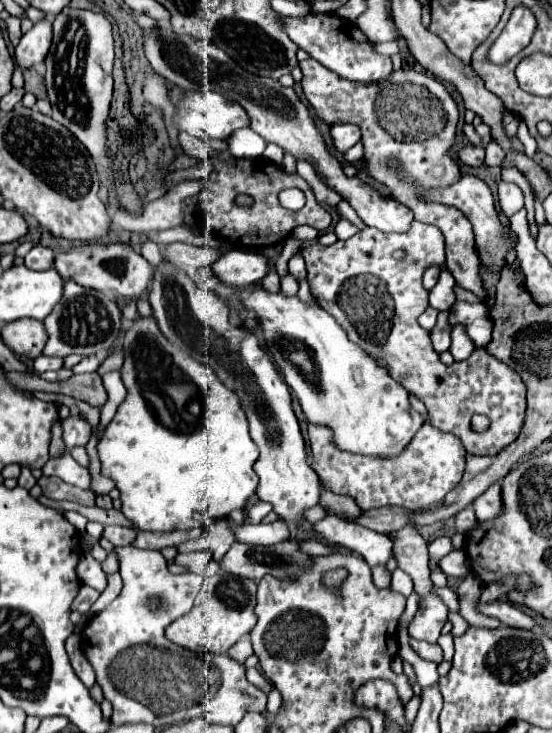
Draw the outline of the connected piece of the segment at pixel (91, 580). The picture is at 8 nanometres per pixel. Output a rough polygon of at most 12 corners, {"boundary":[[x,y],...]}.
{"boundary":[[93,555],[79,559],[77,573],[85,585],[103,593],[107,575]]}

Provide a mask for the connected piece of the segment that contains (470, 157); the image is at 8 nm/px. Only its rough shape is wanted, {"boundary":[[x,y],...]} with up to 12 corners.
{"boundary":[[461,147],[457,159],[469,167],[483,165],[483,147]]}

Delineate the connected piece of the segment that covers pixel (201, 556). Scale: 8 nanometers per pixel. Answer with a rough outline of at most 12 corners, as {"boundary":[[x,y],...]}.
{"boundary":[[211,551],[177,555],[177,565],[201,571],[213,559]]}

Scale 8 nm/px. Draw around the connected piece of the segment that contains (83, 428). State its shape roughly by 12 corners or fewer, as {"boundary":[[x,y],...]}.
{"boundary":[[79,417],[63,419],[63,441],[67,449],[85,445],[91,425]]}

